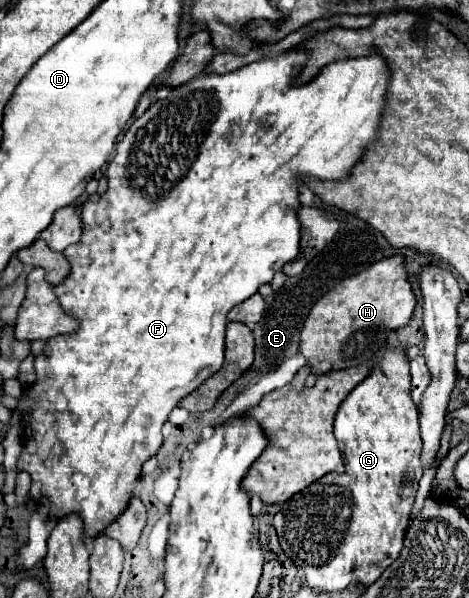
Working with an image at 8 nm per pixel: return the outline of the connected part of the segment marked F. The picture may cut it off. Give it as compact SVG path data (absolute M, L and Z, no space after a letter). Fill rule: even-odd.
M292 49L292 51L286 51L286 53L282 53L282 55L276 55L276 57L268 57L268 59L260 59L260 61L254 61L254 63L250 63L250 65L246 65L246 67L242 67L242 69L236 69L236 71L232 71L232 73L226 73L226 75L200 75L200 77L198 77L198 79L194 79L194 81L190 81L190 83L186 83L186 85L180 85L180 87L176 87L176 89L172 89L172 93L170 93L170 95L168 95L168 97L166 97L166 99L160 99L160 101L156 101L156 103L154 103L154 105L152 105L152 107L150 107L150 109L148 109L148 111L146 111L146 113L144 113L144 115L142 115L142 117L138 117L138 119L136 119L136 121L134 121L134 123L132 123L132 127L130 127L130 129L128 129L128 131L126 131L126 135L124 135L124 139L122 139L122 141L118 141L118 145L116 145L116 155L114 155L114 159L112 159L112 161L110 161L110 169L108 169L108 171L106 171L106 177L108 177L108 181L110 181L110 189L108 189L108 191L106 191L106 193L104 193L104 195L102 195L102 197L100 197L100 199L98 199L98 201L96 201L96 203L90 203L90 201L86 201L86 203L84 203L84 211L82 211L82 227L84 227L84 233L82 233L82 237L80 237L80 241L78 241L78 243L74 243L74 245L70 245L70 247L68 247L68 249L66 249L66 251L64 251L64 255L66 255L66 257L68 257L68 263L70 263L70 267L72 267L72 273L68 273L68 277L66 277L66 279L64 279L64 281L62 281L62 283L60 283L60 285L56 285L56 287L54 287L54 293L56 293L56 297L58 297L58 303L60 303L60 305L62 305L62 309L64 309L64 313L70 313L70 315L74 315L74 317L76 317L76 319L78 319L78 321L80 321L80 327L78 327L78 331L74 331L74 333L70 333L70 335L58 335L58 337L52 337L52 339L48 339L48 341L46 341L46 347L44 347L44 351L42 351L42 355L38 355L38 357L36 357L36 359L34 359L34 369L36 369L36 381L34 381L34 383L32 383L32 395L30 395L30 397L32 397L32 399L34 399L34 401L36 401L36 405L34 405L34 407L32 407L32 409L30 409L30 411L26 411L26 413L24 413L24 423L22 423L22 431L24 431L24 449L22 449L22 455L20 455L20 457L18 457L18 471L28 471L28 473L30 473L30 477L32 477L32 481L38 481L38 483L42 483L42 487L40 487L40 495L38 495L38 497L36 497L36 503L42 503L42 499L48 499L48 501L50 501L50 513L48 513L48 517L50 517L50 519L62 519L62 517L66 517L66 515L70 515L70 513L78 513L78 515L80 515L80 517L82 517L82 521L84 521L84 535L86 535L86 539L88 539L88 537L98 537L98 533L102 533L102 531L104 531L104 529L106 529L106 527L108 527L108 525L110 525L110 523L114 523L114 521L116 521L116 519L118 519L118 515L120 515L120 513L124 513L124 509L126 509L126 507L128 507L128 501L130 501L130 499L132 499L132 491L134 491L134 483L136 483L136 481L138 481L138 477L140 477L140 473L142 473L142 465L144 465L144 463L146 463L146 461L148 461L148 459L150 459L150 457L152 457L152 455L154 455L154 453L156 453L156 451L158 451L158 449L160 449L160 445L162 445L162 425L164 425L164 421L166 421L166 419L168 419L168 415L170 415L170 411L172 411L172 409L174 409L174 407L176 407L176 405L178 405L178 401L180 401L180 399L182 399L182 397L186 397L186 395L190 395L190 393L192 393L192 391L194 391L194 389L198 389L198 387L200 387L200 385L202 385L202 383L204 383L204 381L206 381L206 379L208 379L208 377L210 377L210 375L214 375L214 373L216 373L216 371L218 371L218 369L220 369L220 367L222 367L222 363L224 363L224 331L226 331L226 325L228 325L228 321L226 321L226 315L228 315L228 311L230 311L230 309L232 309L232 307L234 307L234 305L238 305L238 303L242 303L242 301L246 301L246 299L248 299L248 297L252 297L252 295L254 295L254 293L256 293L256 291L258 291L258 287L260 287L260 285L264 285L264 283L270 283L270 281L272 281L272 277L274 277L274 273L276 273L276 271L280 271L280 269L282 269L282 267L284 267L284 263L288 263L288 261L292 261L292 259L294 259L294 257L296 257L296 255L298 255L298 247L300 247L300 223L298 223L298 217L296 217L296 209L298 209L298 207L300 207L300 203L298 203L298 185L300 185L300 181L298 181L298 179L300 179L300 177L304 177L304 175L312 175L312 177L318 177L318 179L344 179L344 177L348 177L348 173L350 173L350 169L352 169L352 167L354 167L354 165L356 165L356 163L358 163L358 159L360 159L360 157L362 157L362 151L364 151L364 147L366 147L366 145L368 145L368 143L370 143L370 141L372 141L372 139L374 139L374 137L376 137L376 131L378 131L378 125L380 125L380 117L382 117L382 109L384 109L384 105L386 105L386 87L388 87L388 81L390 81L390 71L388 71L388 67L386 67L386 61L384 61L384 59L382 59L382 57L380 57L380 55L370 55L370 57L360 57L360 59L344 59L344 61L336 61L336 63L332 63L332 65L326 65L326 67L324 67L324 69L322 69L322 71L320 71L320 73L318 73L318 77L314 77L314 79L312 79L312 81L310 81L310 83L306 83L306 85L300 85L300 87L296 87L296 85L294 85L294 81L296 81L296 77L298 77L298 69L300 69L300 67L302 67L302 65L304 65L304 61L306 61L306 53L300 53L300 51L296 51L296 49ZM50 429L54 429L54 431L56 431L56 445L54 445L54 447L52 447L52 451L48 451L48 431L50 431Z

